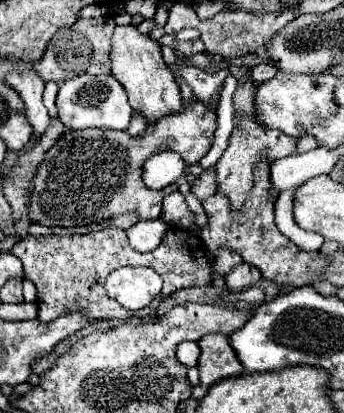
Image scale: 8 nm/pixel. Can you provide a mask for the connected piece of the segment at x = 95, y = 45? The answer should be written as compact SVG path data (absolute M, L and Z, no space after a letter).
M112 16L104 18L86 18L76 20L72 26L60 28L52 40L48 42L48 48L44 50L44 56L36 62L30 62L30 68L38 72L38 76L44 82L64 82L70 78L76 78L80 74L110 74L110 48L112 48Z

